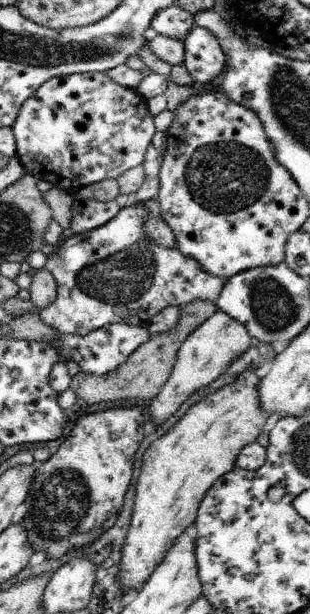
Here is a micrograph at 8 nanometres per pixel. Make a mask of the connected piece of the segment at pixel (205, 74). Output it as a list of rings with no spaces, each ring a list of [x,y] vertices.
[[[193,25],[181,42],[184,50],[182,64],[194,82],[207,85],[222,73],[226,57],[214,35],[203,27]]]

